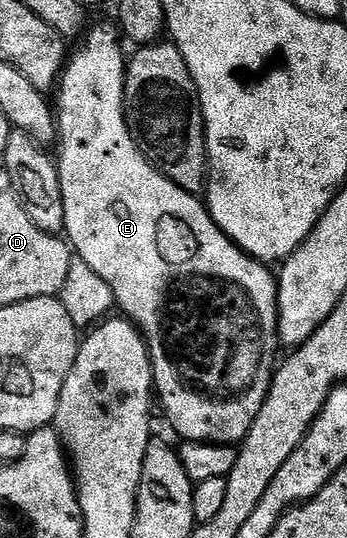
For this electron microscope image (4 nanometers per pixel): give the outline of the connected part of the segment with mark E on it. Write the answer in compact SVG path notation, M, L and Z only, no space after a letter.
M97 23L88 28L87 34L84 36L85 44L78 49L77 52L68 56L67 62L61 72L60 80L55 88L55 96L57 95L57 103L55 99L55 118L57 120L57 138L55 150L57 160L57 172L59 173L59 181L63 189L63 213L65 214L65 229L64 234L67 236L68 242L71 244L72 250L75 252L76 258L87 261L87 265L91 265L91 269L95 269L95 273L99 273L107 285L111 285L113 290L113 297L118 308L122 307L124 316L129 319L131 323L140 331L141 335L145 338L145 344L149 346L149 360L153 366L153 385L155 388L156 398L161 398L161 407L165 410L165 415L169 418L169 423L178 431L182 436L180 437L185 441L194 441L196 443L227 443L230 445L240 444L245 435L251 429L251 425L255 421L255 417L259 417L259 409L263 409L263 401L267 397L269 387L273 383L273 373L275 364L278 362L277 351L279 352L279 340L277 338L277 279L275 278L268 266L262 263L260 259L254 259L241 247L236 247L232 241L219 229L219 225L215 225L215 221L209 216L209 208L205 206L204 202L194 192L185 191L178 185L172 183L169 178L161 174L154 164L150 163L148 155L141 150L137 145L137 140L133 138L132 133L129 132L129 122L125 120L125 68L127 66L126 52L121 52L121 47L117 44L117 35L119 39L119 31L116 26L113 27L109 23Z

